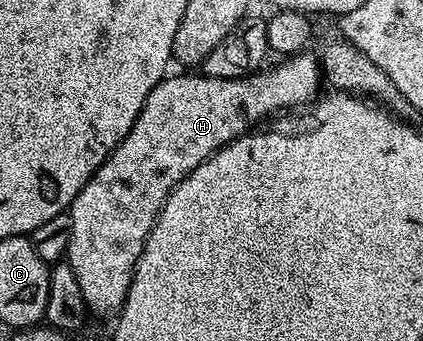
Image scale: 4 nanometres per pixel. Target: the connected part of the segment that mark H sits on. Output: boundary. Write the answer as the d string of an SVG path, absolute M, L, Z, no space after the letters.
M303 51L295 53L293 56L287 56L285 59L279 60L279 65L275 69L271 67L263 68L261 71L248 77L234 77L232 79L216 79L205 75L197 75L198 77L173 77L167 75L163 77L160 83L156 83L156 87L152 87L152 95L148 95L148 99L144 99L144 107L140 111L140 115L136 119L136 123L132 123L132 127L128 131L125 139L115 147L110 153L110 158L92 175L92 179L83 187L76 195L76 199L69 207L70 218L72 219L72 235L70 242L66 248L65 260L72 267L76 279L80 282L80 291L84 295L84 303L87 310L91 314L94 313L98 317L117 318L122 312L122 304L126 301L126 292L130 290L130 284L134 278L134 264L140 259L144 243L148 239L148 235L152 231L152 227L156 223L156 219L160 215L160 211L164 207L164 203L168 199L170 192L174 190L179 183L185 179L192 171L196 171L196 167L200 167L200 163L204 163L222 146L235 141L237 137L244 136L245 133L251 132L265 117L273 118L275 115L281 114L283 111L290 111L293 105L305 106L307 103L313 102L319 96L318 77L320 81L320 62L313 52Z

